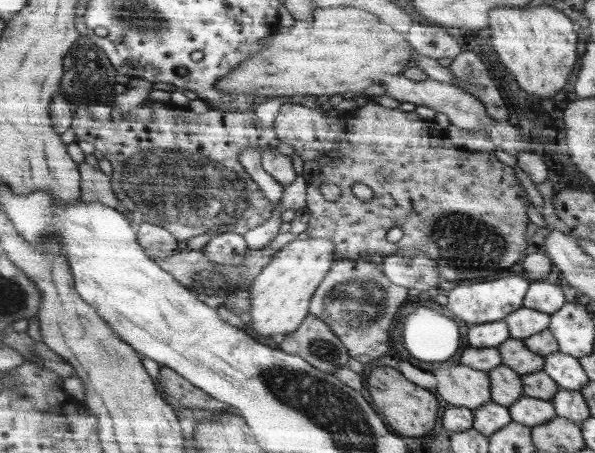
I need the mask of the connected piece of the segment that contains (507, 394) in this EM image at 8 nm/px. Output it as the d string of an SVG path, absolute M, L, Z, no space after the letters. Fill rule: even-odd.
M497 366L489 372L493 376L493 392L491 402L501 406L511 406L515 400L524 394L524 384L521 374L507 366Z

